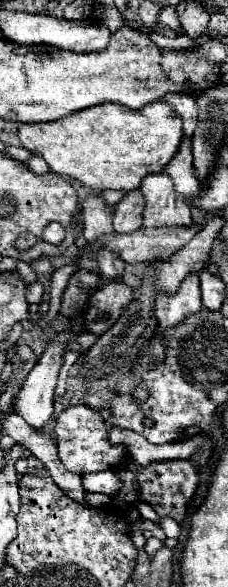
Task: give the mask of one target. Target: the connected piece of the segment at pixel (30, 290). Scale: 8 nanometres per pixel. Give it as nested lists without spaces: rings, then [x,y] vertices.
[[[36,281],[28,286],[26,292],[26,300],[28,304],[39,304],[42,302],[43,286],[39,281]]]

